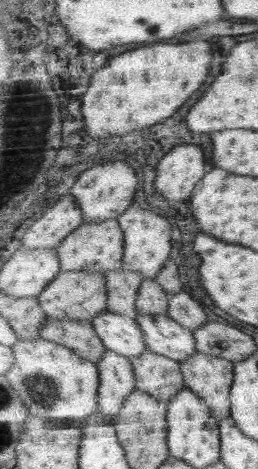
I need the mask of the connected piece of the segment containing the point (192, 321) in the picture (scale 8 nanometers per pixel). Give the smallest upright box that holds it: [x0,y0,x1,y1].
[169,288,208,331]

